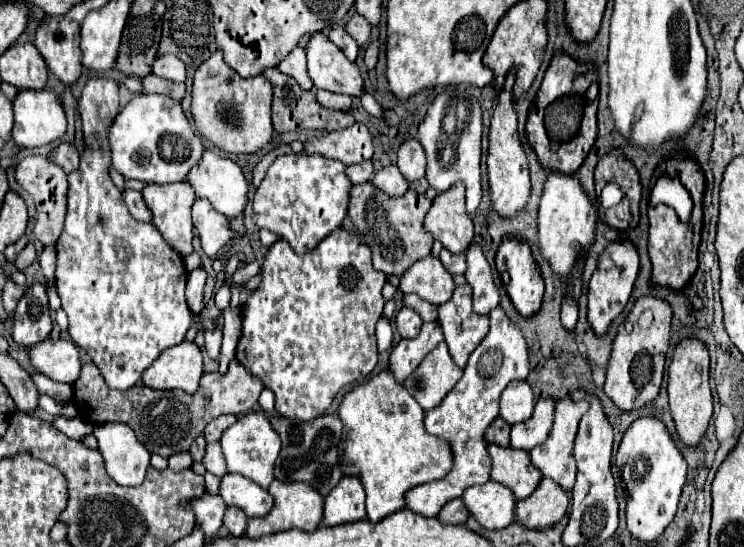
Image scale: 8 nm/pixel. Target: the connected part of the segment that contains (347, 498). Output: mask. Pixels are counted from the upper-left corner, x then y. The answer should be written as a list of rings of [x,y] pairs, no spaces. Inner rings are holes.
[[[345,475],[325,497],[323,525],[355,523],[365,519],[365,489],[359,475]]]

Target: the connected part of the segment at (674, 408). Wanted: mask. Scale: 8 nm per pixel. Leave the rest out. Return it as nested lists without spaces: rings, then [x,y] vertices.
[[[689,337],[677,343],[671,355],[667,391],[669,391],[669,407],[673,413],[679,437],[687,445],[697,445],[703,439],[707,423],[713,415],[713,397],[709,387],[709,351],[701,339]]]

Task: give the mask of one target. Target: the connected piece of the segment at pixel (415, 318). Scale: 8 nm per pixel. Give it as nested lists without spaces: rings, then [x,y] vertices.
[[[401,307],[401,311],[397,313],[397,319],[395,319],[395,325],[397,325],[401,337],[413,337],[419,333],[423,321],[421,321],[419,313],[413,311],[413,307]]]

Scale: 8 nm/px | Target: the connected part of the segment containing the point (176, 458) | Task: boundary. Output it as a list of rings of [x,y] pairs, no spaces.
[[[183,451],[183,453],[175,453],[175,455],[169,457],[169,469],[173,469],[173,471],[189,469],[191,463],[193,463],[193,459],[191,459],[191,455],[189,455],[187,451]]]

